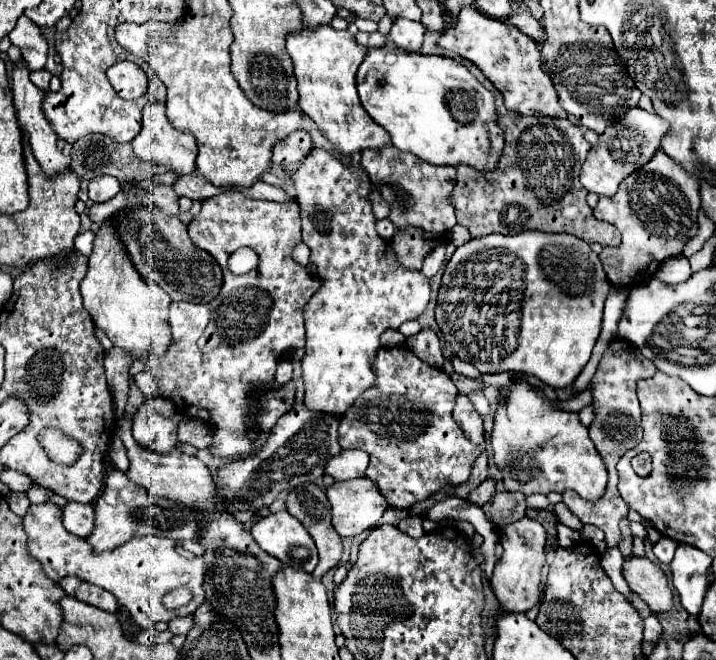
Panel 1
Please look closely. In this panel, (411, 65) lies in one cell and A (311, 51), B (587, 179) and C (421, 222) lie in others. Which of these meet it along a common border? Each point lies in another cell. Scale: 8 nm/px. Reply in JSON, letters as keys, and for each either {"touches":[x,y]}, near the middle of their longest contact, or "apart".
{"A":{"touches":[363,106]},"B":"apart","C":{"touches":[420,157]}}

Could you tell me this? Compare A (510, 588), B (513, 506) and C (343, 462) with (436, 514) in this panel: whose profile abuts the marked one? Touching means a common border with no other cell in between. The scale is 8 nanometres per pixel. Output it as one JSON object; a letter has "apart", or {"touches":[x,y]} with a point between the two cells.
{"A":{"touches":[492,571]},"B":{"touches":[494,524]},"C":"apart"}

